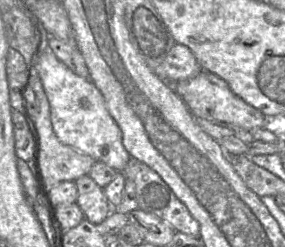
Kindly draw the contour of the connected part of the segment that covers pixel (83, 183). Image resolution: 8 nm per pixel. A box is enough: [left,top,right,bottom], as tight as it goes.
[73,175,108,225]

